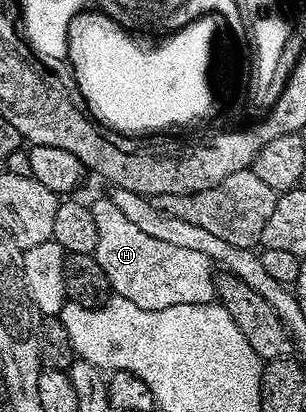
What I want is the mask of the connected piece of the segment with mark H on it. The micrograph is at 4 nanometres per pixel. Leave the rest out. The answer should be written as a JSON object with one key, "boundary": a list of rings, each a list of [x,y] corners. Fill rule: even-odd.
{"boundary":[[[104,197],[91,204],[94,225],[98,225],[98,245],[95,249],[98,265],[106,273],[108,286],[126,301],[134,301],[147,311],[170,309],[170,305],[198,305],[211,303],[217,298],[214,262],[206,253],[197,250],[180,249],[169,242],[160,241],[142,233],[112,203]]]}

